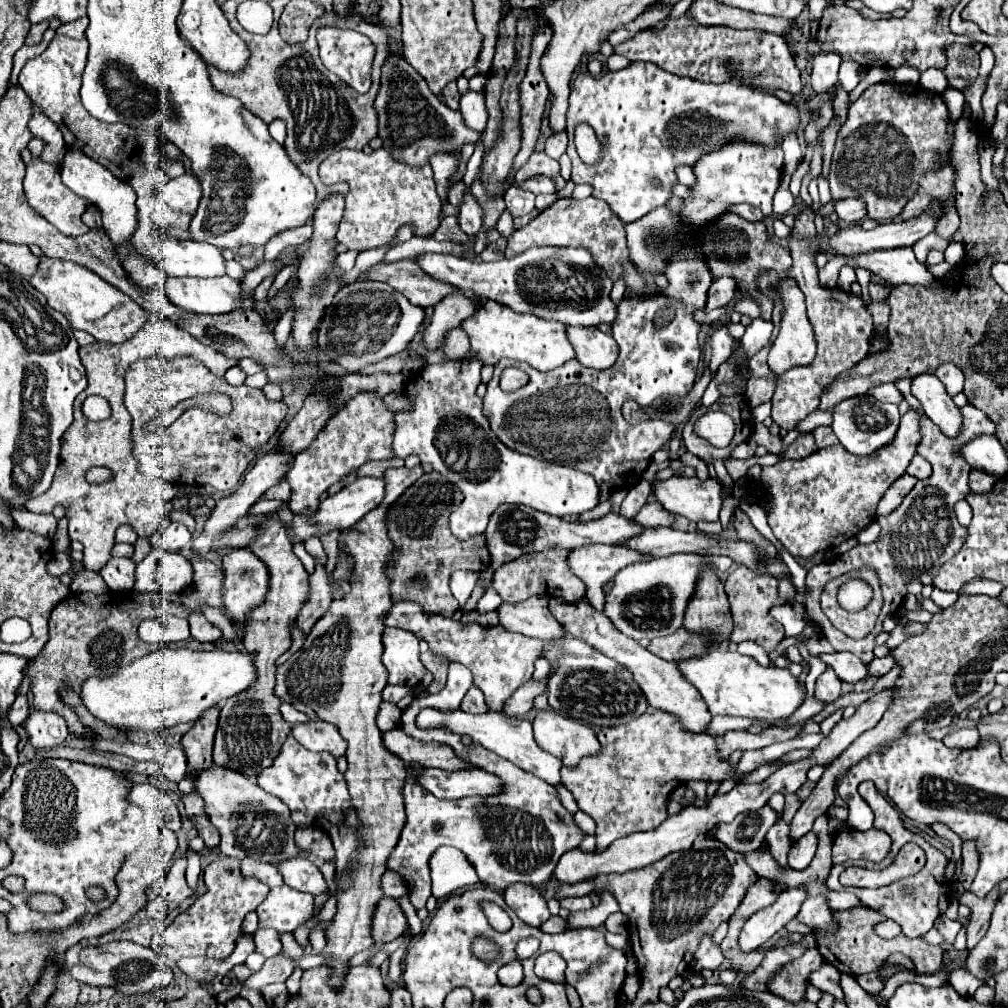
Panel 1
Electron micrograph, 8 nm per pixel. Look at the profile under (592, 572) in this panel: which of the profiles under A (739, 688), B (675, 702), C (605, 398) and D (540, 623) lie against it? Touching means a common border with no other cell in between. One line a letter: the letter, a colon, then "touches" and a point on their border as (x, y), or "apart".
A: apart
B: touches (593, 605)
C: apart
D: apart

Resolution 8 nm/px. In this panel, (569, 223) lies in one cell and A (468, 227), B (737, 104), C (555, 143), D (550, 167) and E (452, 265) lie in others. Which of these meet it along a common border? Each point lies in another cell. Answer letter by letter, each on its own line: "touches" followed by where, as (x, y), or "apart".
A: apart
B: touches (610, 208)
C: apart
D: apart
E: touches (566, 246)

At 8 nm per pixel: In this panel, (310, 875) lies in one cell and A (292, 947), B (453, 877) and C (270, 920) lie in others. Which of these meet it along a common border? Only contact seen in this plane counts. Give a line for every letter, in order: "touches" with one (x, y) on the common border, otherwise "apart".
A: apart
B: apart
C: touches (299, 890)

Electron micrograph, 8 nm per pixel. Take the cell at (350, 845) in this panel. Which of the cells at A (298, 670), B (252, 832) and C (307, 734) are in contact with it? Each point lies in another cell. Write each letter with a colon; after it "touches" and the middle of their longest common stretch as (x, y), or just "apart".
A: touches (356, 815)
B: touches (278, 799)
C: touches (311, 749)

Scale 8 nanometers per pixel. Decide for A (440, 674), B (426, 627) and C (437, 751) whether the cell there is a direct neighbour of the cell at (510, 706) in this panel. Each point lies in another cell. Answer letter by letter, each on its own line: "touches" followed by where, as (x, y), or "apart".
A: apart
B: touches (514, 692)
C: apart

